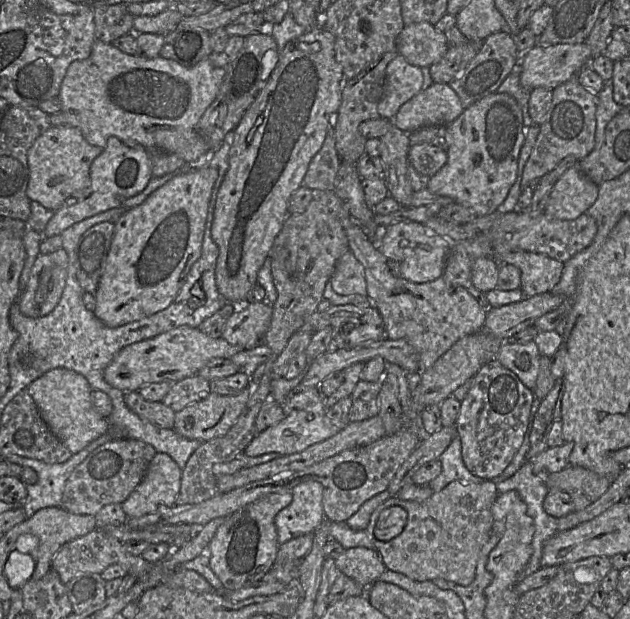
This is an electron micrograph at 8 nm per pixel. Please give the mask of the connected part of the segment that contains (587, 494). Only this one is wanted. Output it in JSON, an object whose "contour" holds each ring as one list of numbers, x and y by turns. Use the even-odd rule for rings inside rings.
{"contour":[[568,466,549,474,545,478,545,484,548,490,568,493,573,501,574,511,581,511,602,496,612,480,583,467]]}

